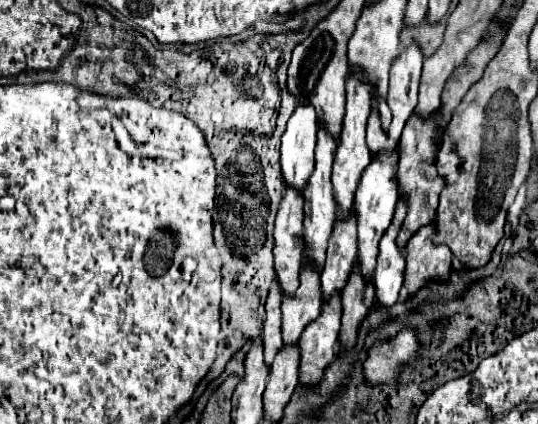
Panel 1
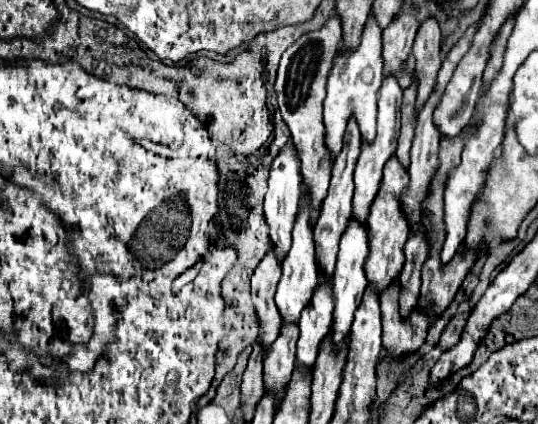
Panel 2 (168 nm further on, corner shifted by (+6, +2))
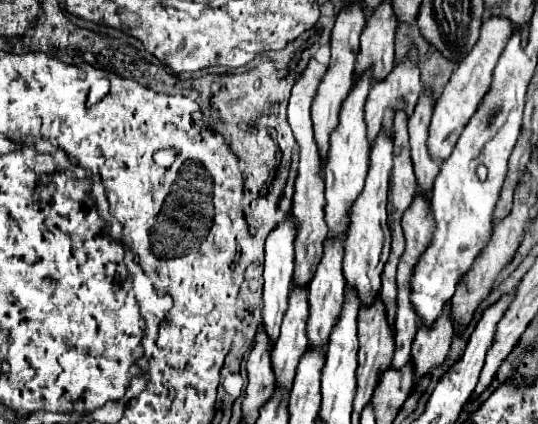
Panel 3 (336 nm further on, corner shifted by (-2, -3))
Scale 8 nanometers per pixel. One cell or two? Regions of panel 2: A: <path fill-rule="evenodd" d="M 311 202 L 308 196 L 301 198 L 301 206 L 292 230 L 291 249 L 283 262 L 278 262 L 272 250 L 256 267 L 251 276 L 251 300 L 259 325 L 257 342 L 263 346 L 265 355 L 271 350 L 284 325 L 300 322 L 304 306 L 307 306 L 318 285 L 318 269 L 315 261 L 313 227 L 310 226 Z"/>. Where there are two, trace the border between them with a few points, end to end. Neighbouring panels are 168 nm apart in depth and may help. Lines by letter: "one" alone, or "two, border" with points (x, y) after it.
A: two, border (281, 262), (280, 278), (274, 291), (274, 301), (282, 326)

